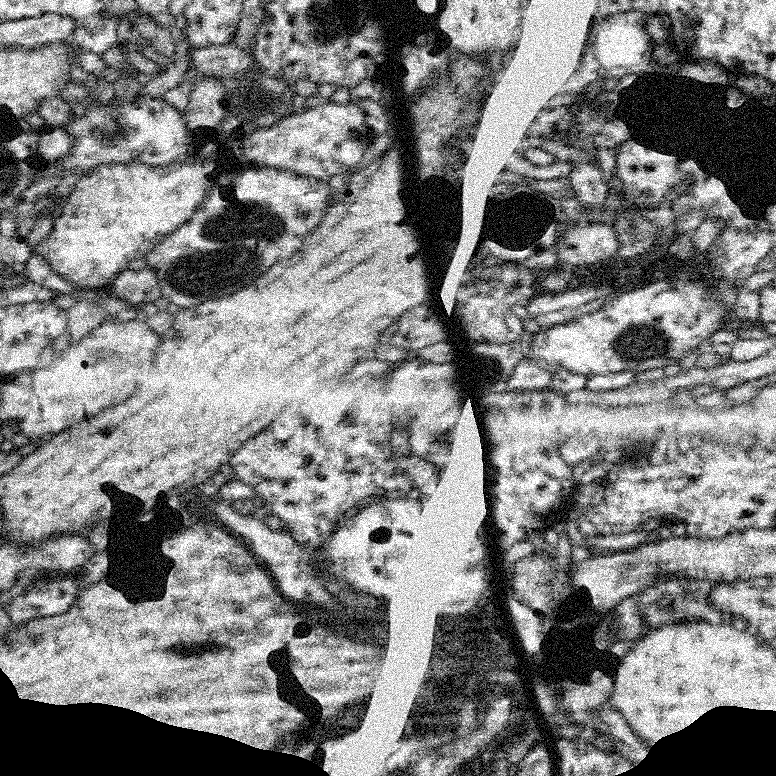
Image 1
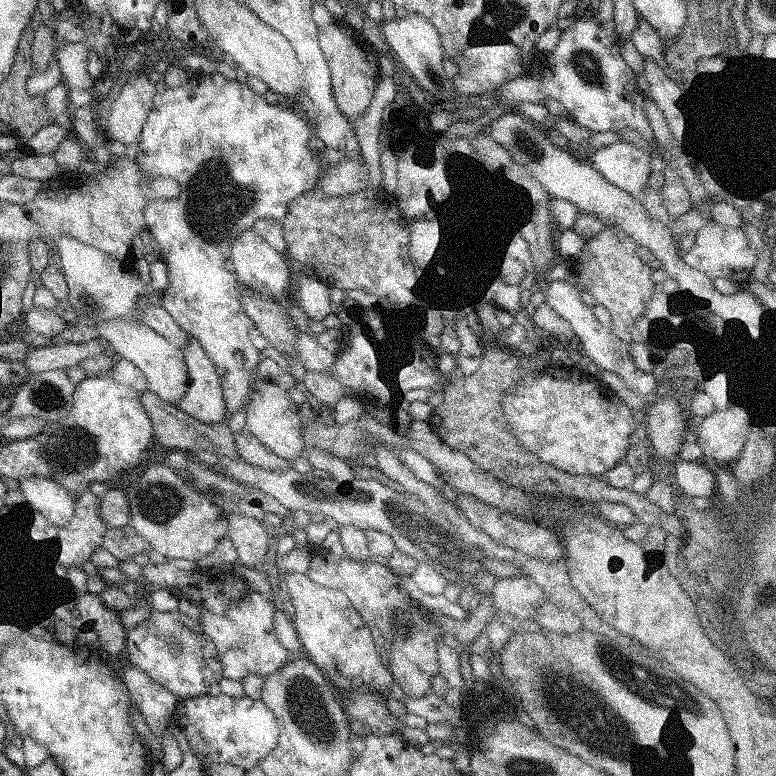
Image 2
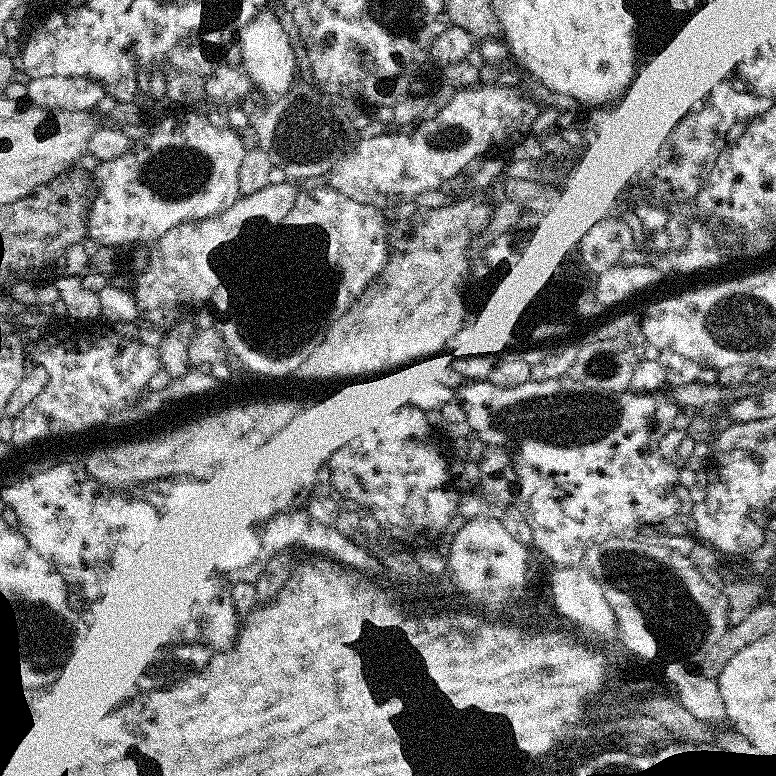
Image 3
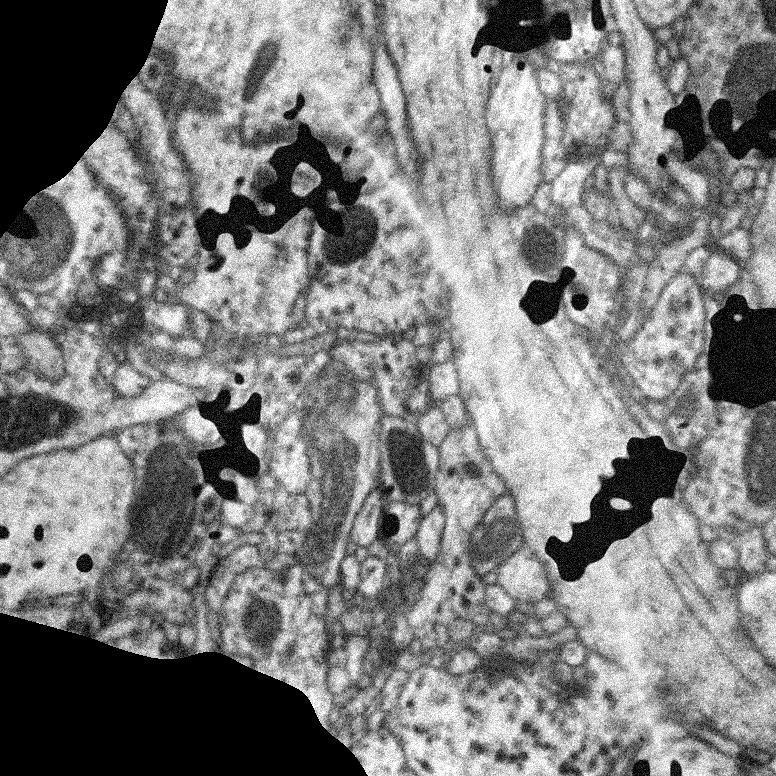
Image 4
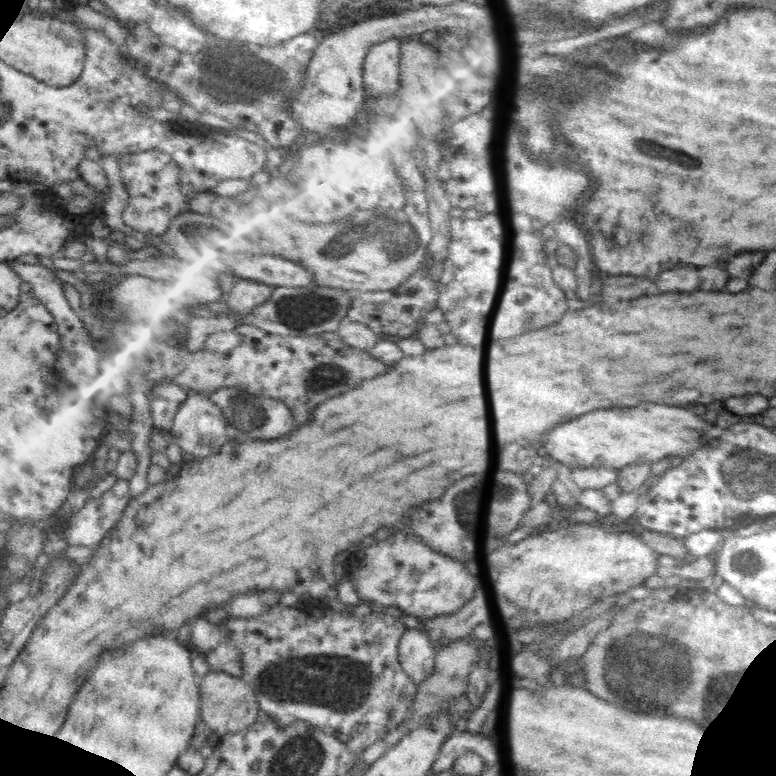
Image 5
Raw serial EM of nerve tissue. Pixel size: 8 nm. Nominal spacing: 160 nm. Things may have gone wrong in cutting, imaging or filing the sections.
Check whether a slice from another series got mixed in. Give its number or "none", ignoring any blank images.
2

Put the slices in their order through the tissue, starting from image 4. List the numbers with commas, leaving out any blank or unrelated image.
4, 5, 1, 3

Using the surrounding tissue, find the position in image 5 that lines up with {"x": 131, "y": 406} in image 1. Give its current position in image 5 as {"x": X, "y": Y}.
{"x": 625, "y": 398}

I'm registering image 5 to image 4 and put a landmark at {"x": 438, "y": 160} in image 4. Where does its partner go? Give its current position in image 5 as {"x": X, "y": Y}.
{"x": 568, "y": 351}

